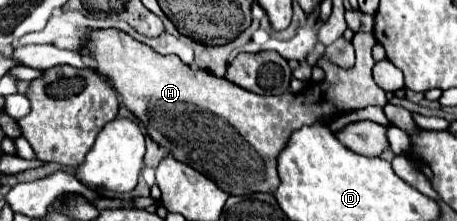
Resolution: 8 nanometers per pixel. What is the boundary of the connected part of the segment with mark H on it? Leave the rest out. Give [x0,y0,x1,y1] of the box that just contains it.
[81,28,387,194]

